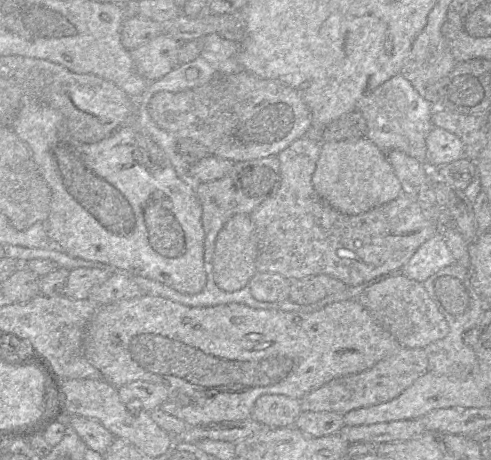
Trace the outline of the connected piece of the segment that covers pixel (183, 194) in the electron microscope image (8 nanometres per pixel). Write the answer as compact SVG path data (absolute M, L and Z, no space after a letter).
M32 96L22 98L21 106L10 127L31 149L33 158L51 189L50 212L46 220L46 231L57 249L61 249L72 257L108 264L131 276L157 280L181 293L197 294L202 291L207 281L207 271L204 262L205 233L202 225L201 203L196 191L179 178L166 154L149 136L141 132L135 125L122 125L109 137L99 142L91 144L80 142L70 134L64 116L58 110Z

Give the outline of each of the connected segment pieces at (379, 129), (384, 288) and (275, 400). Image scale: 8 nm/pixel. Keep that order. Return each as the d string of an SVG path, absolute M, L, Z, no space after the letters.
M402 75L390 78L360 98L356 104L356 110L361 112L367 124L365 138L385 154L400 150L423 164L427 152L426 138L433 128L431 116L435 107L437 106L424 99Z
M392 274L365 288L357 300L398 342L400 347L425 348L445 338L449 332L445 317L429 297L423 284L405 275Z
M262 395L254 404L251 418L268 428L284 428L293 426L301 412L300 399Z

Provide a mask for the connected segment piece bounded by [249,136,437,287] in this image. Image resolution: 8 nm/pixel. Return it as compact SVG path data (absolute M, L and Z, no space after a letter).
M303 136L277 155L281 172L279 189L249 214L257 235L257 273L278 273L288 279L326 274L355 287L401 270L417 249L436 234L435 224L423 214L418 202L404 193L362 214L346 215L337 211L321 198L312 184L320 151L321 142Z

